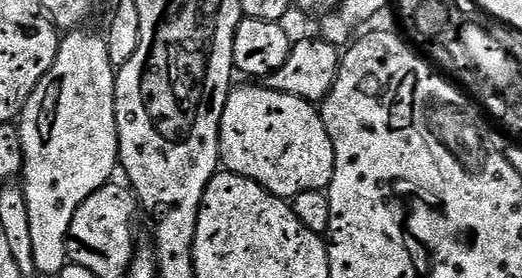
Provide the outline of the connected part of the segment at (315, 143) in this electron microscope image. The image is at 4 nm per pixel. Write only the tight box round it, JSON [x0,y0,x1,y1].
[218,86,335,200]

